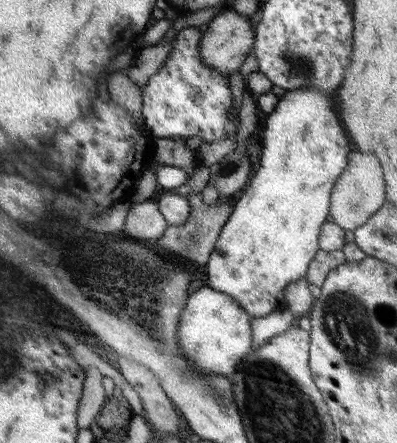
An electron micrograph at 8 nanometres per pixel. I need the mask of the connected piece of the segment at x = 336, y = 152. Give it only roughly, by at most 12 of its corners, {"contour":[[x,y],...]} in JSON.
{"contour":[[318,88],[267,116],[208,286],[253,318],[321,250],[348,162]]}

